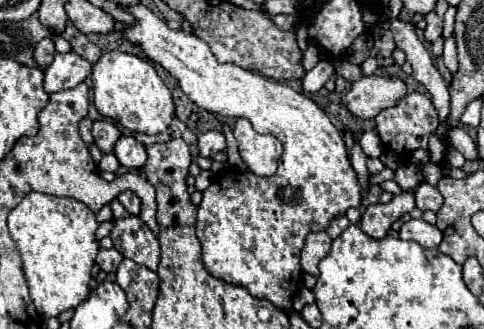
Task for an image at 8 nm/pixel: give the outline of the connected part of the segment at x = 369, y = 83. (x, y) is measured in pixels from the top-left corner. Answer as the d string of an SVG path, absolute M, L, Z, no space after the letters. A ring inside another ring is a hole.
M370 75L352 83L342 95L342 105L360 119L374 119L382 109L394 107L406 95L406 85L400 79Z

